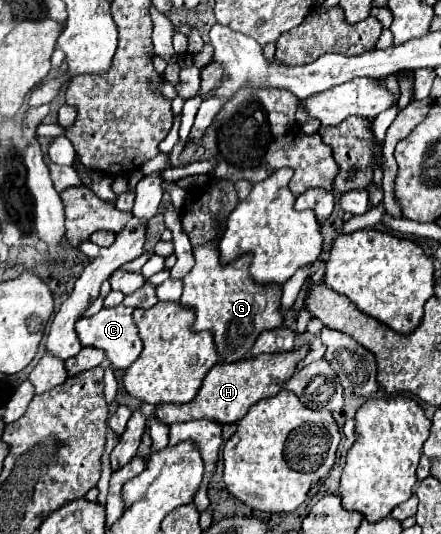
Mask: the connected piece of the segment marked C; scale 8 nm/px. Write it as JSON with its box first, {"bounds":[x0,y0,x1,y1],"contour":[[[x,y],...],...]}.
{"bounds":[76,305,142,371],"contour":[[[118,305],[114,309],[102,309],[100,313],[96,313],[92,317],[82,317],[76,323],[76,333],[78,333],[82,345],[90,345],[90,347],[98,347],[98,349],[106,351],[106,361],[114,369],[122,369],[122,371],[128,369],[142,353],[142,339],[138,335],[136,323],[132,319],[132,307],[126,307],[126,305]]]}

